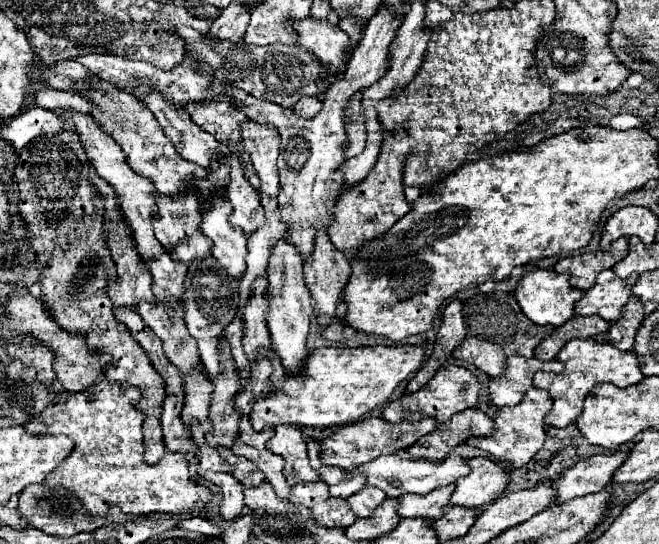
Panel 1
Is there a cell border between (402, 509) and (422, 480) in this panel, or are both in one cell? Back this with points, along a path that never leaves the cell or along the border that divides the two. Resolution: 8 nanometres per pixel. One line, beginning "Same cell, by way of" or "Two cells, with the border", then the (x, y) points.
Two cells, with the border (397, 499), (409, 493), (425, 494), (430, 493), (435, 489), (444, 487), (445, 485), (454, 484)

